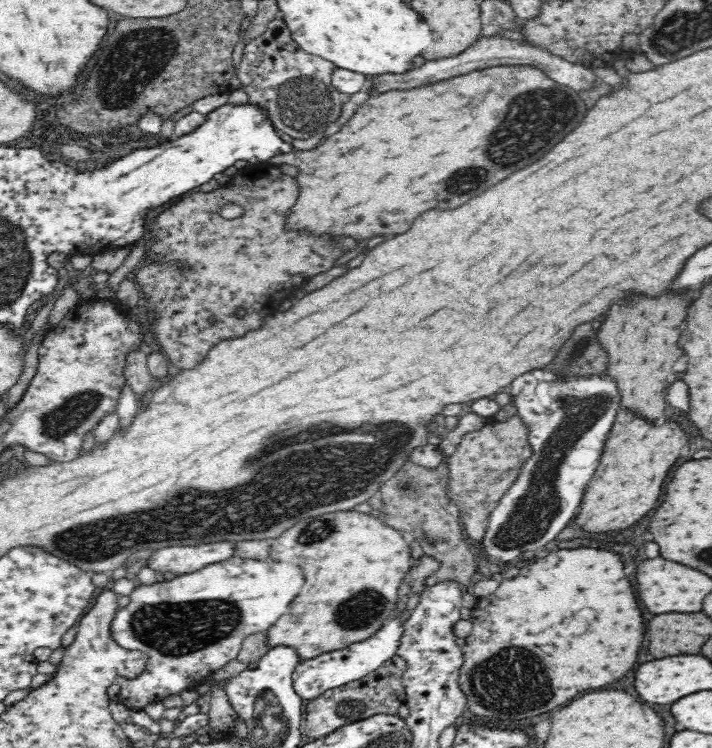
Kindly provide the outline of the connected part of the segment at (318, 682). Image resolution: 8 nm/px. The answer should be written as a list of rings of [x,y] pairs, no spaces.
[[[406,615],[384,622],[370,638],[364,642],[354,642],[354,646],[346,646],[334,652],[320,654],[316,658],[302,660],[293,674],[293,686],[300,698],[315,699],[325,690],[336,689],[346,683],[357,681],[374,672],[384,661],[397,654],[399,638],[402,636],[403,620]]]

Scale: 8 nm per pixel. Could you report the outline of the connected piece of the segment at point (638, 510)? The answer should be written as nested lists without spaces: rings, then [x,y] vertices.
[[[622,408],[606,439],[600,464],[586,486],[582,496],[582,512],[576,516],[576,522],[594,532],[618,530],[638,522],[648,510],[656,508],[656,502],[662,496],[664,480],[678,462],[680,450],[684,446],[688,446],[688,436],[676,420],[666,420],[664,424],[656,426],[632,409]]]

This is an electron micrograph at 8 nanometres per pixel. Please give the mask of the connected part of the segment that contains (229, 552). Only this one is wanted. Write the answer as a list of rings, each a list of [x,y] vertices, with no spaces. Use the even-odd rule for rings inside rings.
[[[214,542],[208,544],[197,544],[194,546],[172,546],[159,548],[152,551],[152,554],[145,560],[144,567],[148,570],[153,570],[155,574],[170,574],[182,575],[190,574],[195,570],[200,570],[206,565],[214,564],[220,561],[225,561],[233,555],[233,546],[230,542]]]

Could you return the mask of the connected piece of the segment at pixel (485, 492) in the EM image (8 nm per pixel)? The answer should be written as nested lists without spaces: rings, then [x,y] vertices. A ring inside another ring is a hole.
[[[516,415],[505,422],[486,424],[476,432],[463,435],[454,454],[444,458],[448,467],[445,494],[458,507],[465,535],[474,540],[483,539],[489,512],[512,484],[520,472],[521,464],[530,453],[527,430],[523,427],[520,417]]]

